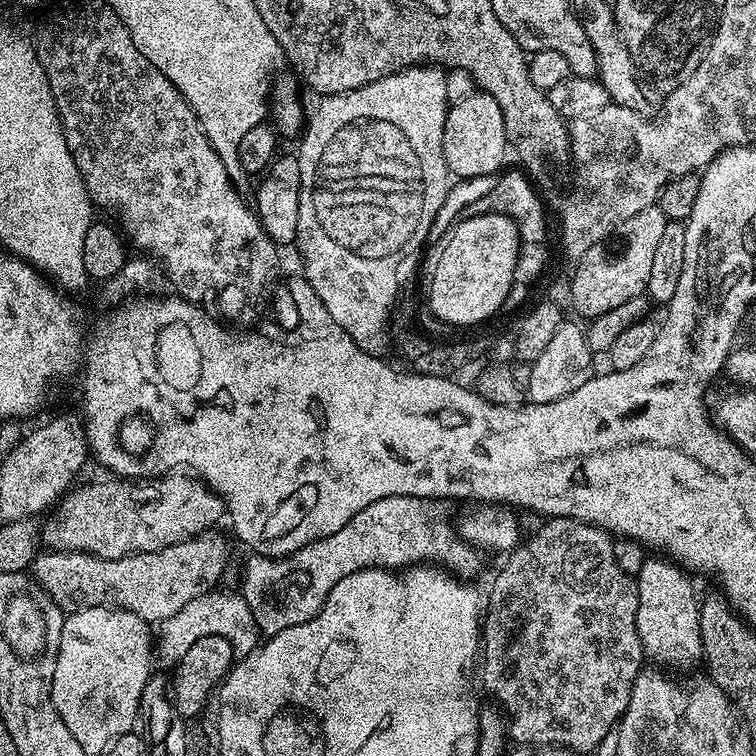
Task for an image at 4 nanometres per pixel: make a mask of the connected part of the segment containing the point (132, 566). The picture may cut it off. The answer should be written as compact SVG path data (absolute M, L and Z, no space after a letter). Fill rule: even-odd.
M216 534L196 536L174 546L166 546L153 552L139 552L133 556L122 558L98 558L85 552L57 552L44 550L33 560L30 569L36 583L41 584L54 598L54 602L65 613L77 612L80 608L121 608L127 612L138 614L138 618L149 622L159 622L178 614L186 602L194 602L194 598L205 596L209 590L224 576L224 567L228 564L228 544Z

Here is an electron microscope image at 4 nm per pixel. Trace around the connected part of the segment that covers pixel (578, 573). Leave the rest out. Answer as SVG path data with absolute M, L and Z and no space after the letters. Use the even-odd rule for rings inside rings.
M554 516L543 521L544 524L532 537L507 553L500 573L492 580L492 593L486 596L486 611L482 616L482 672L488 692L501 704L506 717L506 732L520 744L557 744L572 752L592 754L608 732L619 725L626 706L630 702L632 687L636 676L645 663L644 647L638 638L638 590L633 577L627 576L618 562L614 562L613 537L603 528L596 528L569 516Z

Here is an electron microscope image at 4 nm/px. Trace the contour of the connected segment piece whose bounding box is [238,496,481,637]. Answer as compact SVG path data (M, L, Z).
M391 496L382 498L378 502L370 502L366 510L358 510L342 530L334 530L321 540L310 542L289 556L273 558L259 554L249 555L244 564L244 581L238 585L239 591L246 598L246 606L254 610L254 622L265 637L278 634L290 626L298 626L302 622L310 622L318 614L318 610L326 602L330 590L346 574L354 574L358 570L367 568L386 568L389 570L403 570L418 564L431 562L436 566L443 566L447 571L460 578L472 578L480 572L481 553L472 545L461 540L457 529L452 528L440 517L440 512L433 501L420 500L416 496Z

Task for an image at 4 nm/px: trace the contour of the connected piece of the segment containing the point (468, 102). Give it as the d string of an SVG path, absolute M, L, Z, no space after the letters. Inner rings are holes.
M477 90L471 96L462 98L462 102L449 107L442 130L442 154L453 177L465 176L466 179L472 180L475 176L491 177L499 173L505 167L504 148L506 152L508 147L502 109L490 94Z

